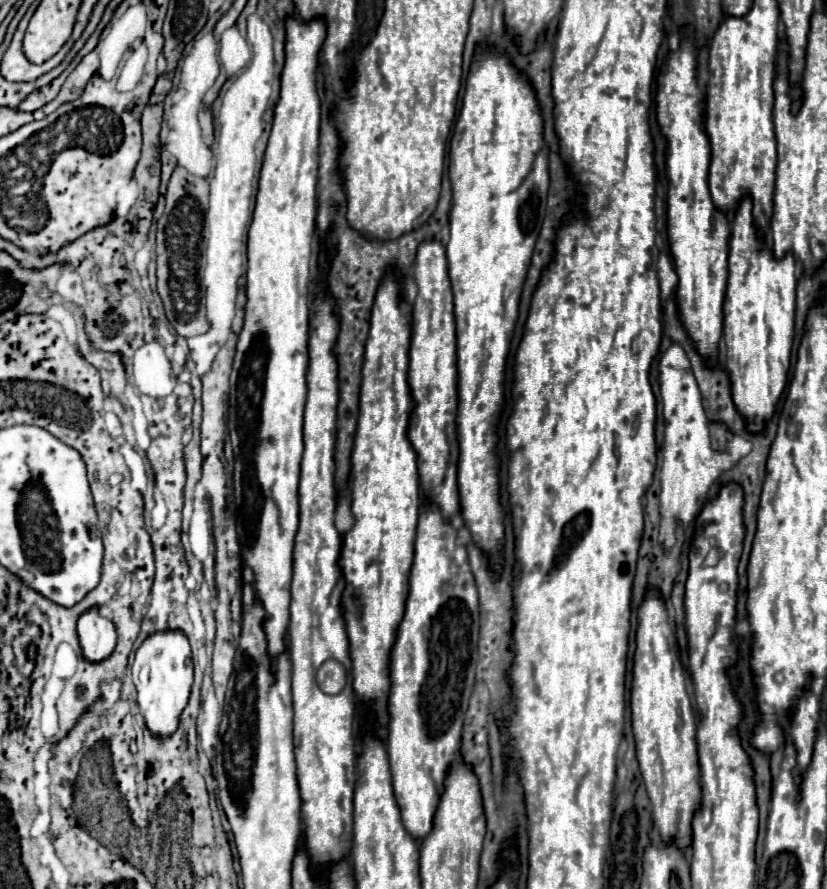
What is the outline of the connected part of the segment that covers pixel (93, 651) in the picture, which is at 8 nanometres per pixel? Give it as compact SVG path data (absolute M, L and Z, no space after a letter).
M96 609L86 611L78 621L78 637L82 655L90 663L100 663L112 655L116 647L116 629L112 621L98 615Z

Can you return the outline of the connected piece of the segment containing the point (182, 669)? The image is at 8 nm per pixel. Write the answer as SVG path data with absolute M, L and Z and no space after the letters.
M162 631L150 635L136 651L132 675L146 729L154 737L170 737L178 727L180 713L188 703L192 687L192 651L186 635L182 631Z

